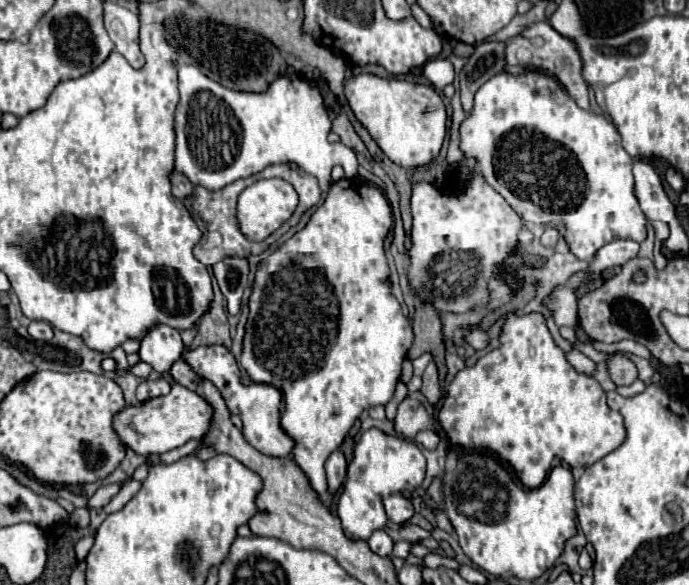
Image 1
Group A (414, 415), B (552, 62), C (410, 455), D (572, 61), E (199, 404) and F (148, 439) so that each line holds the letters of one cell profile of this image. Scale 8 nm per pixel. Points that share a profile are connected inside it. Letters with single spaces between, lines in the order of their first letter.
A
B D
C
E F

